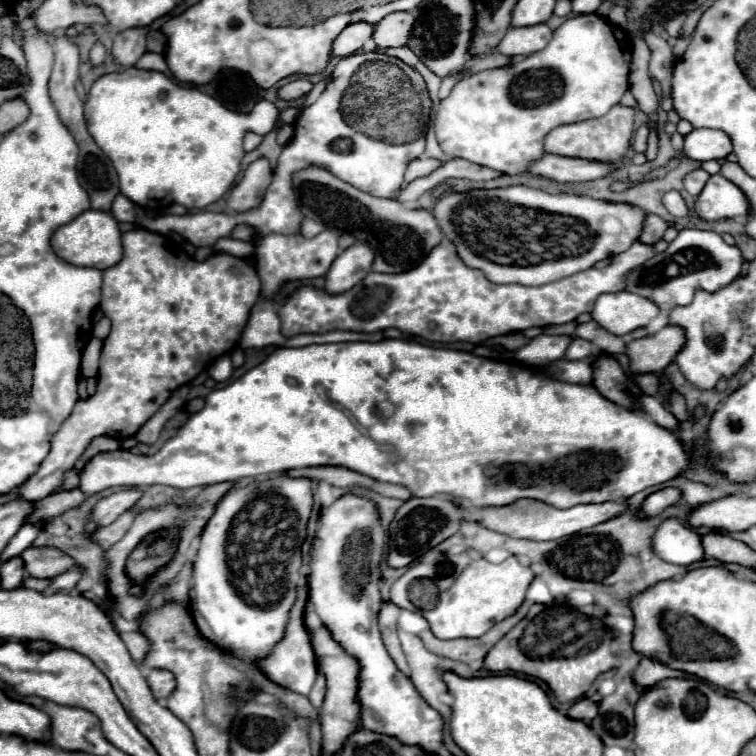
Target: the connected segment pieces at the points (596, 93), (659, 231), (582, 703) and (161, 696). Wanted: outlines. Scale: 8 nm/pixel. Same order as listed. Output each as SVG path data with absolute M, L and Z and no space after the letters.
M597 14L569 18L553 32L551 42L541 52L517 64L483 70L459 80L451 94L439 104L435 120L437 142L449 158L465 158L507 176L529 172L529 164L541 160L545 154L543 140L553 128L599 118L619 104L629 88L629 62L629 42L621 38L607 20Z
M645 214L645 222L643 222L643 232L639 236L641 242L645 244L655 244L657 240L663 238L663 232L667 230L667 222L655 214Z
M587 698L577 700L569 710L567 710L567 718L571 720L581 720L581 722L591 722L597 716L597 704L593 704Z
M149 670L147 682L157 700L165 700L173 692L173 674L169 670Z

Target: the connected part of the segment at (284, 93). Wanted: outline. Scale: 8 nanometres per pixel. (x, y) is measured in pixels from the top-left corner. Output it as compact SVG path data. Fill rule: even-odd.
M295 80L295 82L279 88L277 96L279 96L281 100L287 100L287 102L289 102L289 100L297 100L297 98L305 96L311 88L313 88L311 82L307 82L307 80Z

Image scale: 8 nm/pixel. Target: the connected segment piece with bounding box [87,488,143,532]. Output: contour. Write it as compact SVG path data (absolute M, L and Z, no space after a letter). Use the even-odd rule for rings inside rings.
M139 488L131 490L119 490L107 498L103 498L91 512L91 520L87 522L87 532L95 532L99 526L111 524L117 516L121 516L125 510L133 508L133 504L143 496Z

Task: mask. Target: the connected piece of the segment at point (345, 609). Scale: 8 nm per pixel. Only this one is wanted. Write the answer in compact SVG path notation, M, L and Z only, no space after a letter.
M345 494L319 516L319 530L311 542L309 600L333 638L361 664L359 702L361 724L369 732L397 736L401 744L417 744L425 752L439 752L443 746L443 718L415 690L411 680L397 670L387 654L377 616L381 610L381 556L387 532L381 526L381 512L369 498Z

